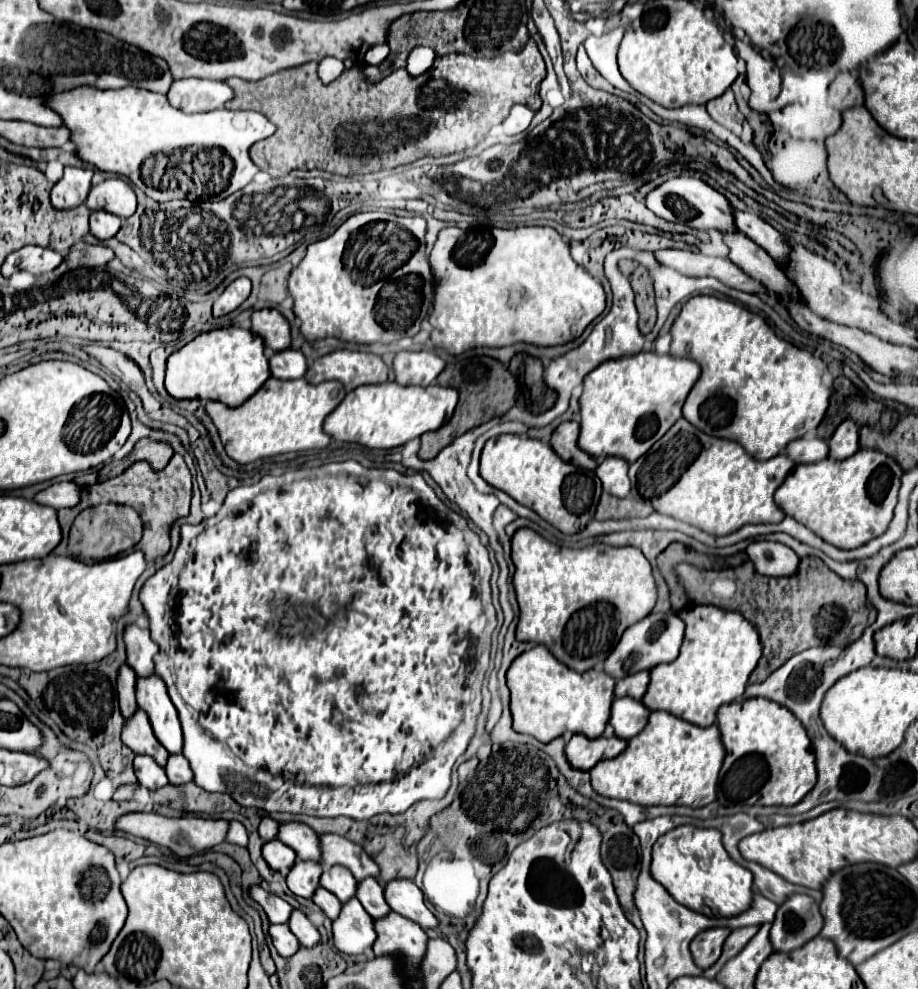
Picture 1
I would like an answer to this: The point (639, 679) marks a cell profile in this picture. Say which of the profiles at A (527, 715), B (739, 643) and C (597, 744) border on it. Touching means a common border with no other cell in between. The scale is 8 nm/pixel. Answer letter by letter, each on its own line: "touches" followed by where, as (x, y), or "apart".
A: touches (613, 688)
B: touches (648, 684)
C: apart

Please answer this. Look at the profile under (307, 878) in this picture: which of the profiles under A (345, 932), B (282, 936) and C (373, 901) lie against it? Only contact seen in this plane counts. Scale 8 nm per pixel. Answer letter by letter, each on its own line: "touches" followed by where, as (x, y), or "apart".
A: apart
B: apart
C: apart

